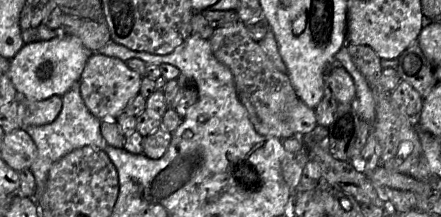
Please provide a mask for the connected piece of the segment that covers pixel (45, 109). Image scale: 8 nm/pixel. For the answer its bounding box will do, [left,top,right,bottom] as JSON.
[16,93,62,130]

